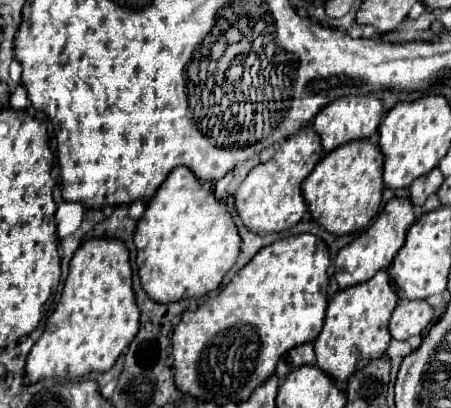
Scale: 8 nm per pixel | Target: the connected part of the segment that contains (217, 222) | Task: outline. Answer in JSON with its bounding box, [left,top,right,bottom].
[135,167,241,301]

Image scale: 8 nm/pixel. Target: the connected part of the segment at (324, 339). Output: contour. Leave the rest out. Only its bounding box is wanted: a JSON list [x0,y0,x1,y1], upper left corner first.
[313,269,397,383]

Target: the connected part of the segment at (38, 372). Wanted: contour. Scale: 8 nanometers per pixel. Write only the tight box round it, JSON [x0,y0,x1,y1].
[27,237,141,383]

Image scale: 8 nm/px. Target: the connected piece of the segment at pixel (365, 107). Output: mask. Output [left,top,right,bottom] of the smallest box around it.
[313,93,383,151]

